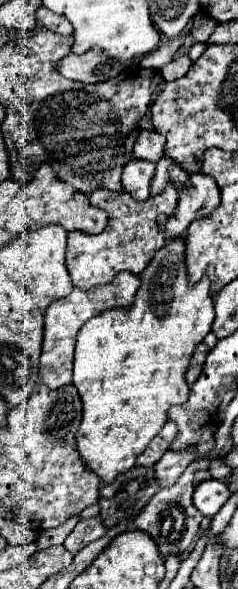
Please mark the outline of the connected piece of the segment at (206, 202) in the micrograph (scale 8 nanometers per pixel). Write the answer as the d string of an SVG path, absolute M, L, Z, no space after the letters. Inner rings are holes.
M195 174L189 176L193 188L181 188L179 190L179 204L175 216L167 218L167 226L163 230L167 240L181 238L187 230L187 226L203 216L209 216L221 200L219 188L211 176Z

